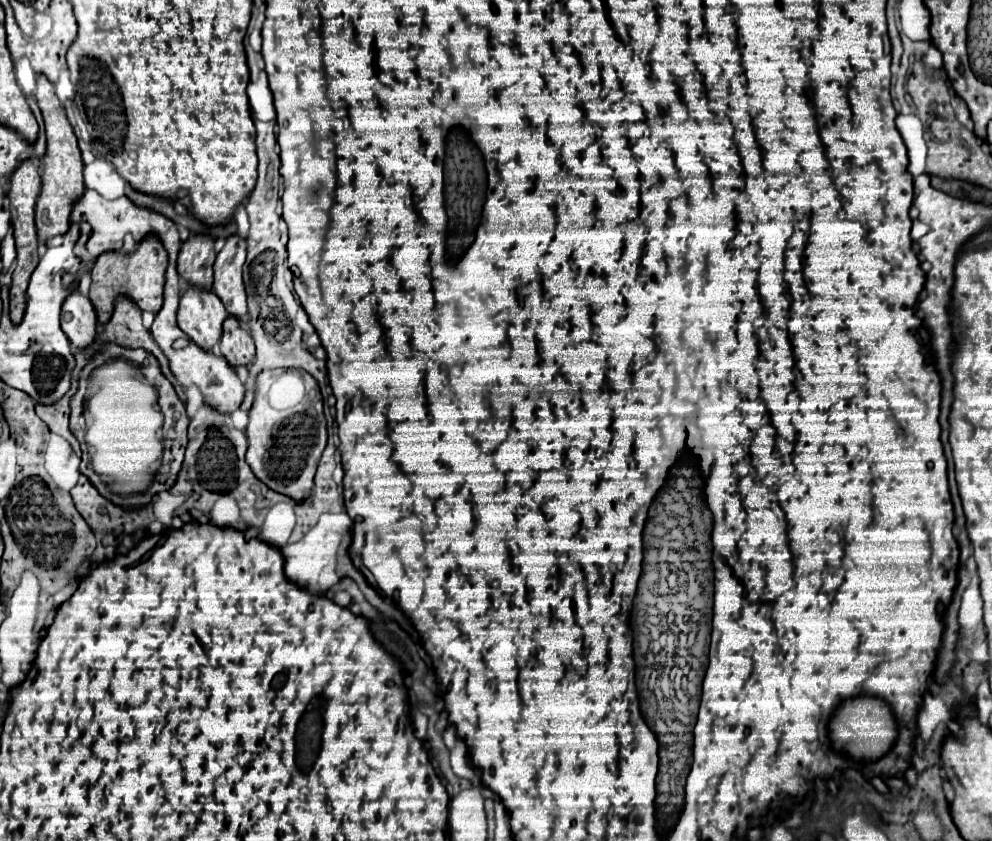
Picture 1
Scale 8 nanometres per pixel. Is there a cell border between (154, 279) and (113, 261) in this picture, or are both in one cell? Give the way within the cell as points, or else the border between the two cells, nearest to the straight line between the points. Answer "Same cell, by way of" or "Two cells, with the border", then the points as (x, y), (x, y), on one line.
Same cell, by way of (133, 275)

